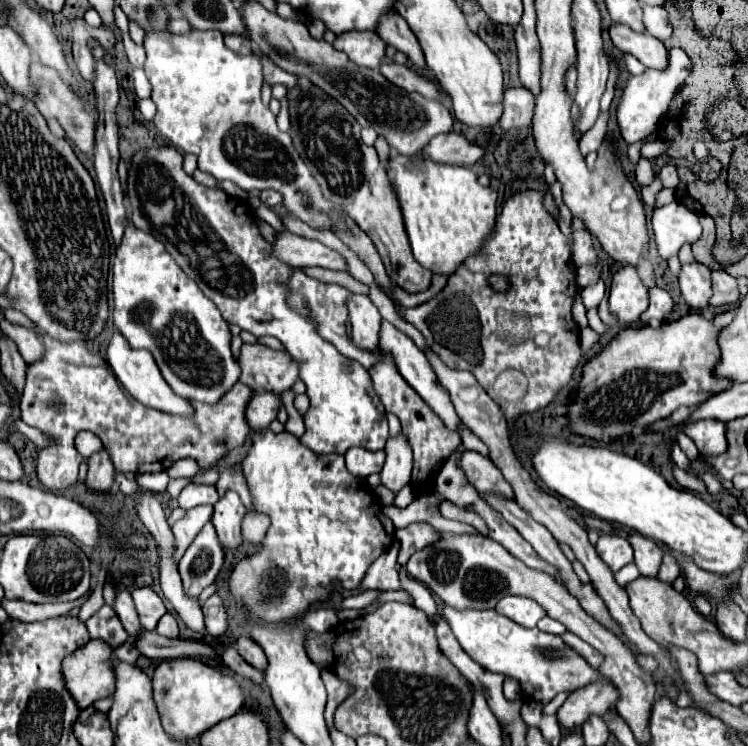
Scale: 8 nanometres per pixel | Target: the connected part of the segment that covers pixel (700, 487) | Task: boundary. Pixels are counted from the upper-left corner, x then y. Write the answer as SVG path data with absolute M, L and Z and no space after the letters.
M674 466L674 478L676 478L676 480L678 480L678 484L680 484L680 486L684 486L684 488L698 490L698 492L706 492L706 486L704 486L698 478L684 474L684 472L682 472L680 468L676 468L676 466Z

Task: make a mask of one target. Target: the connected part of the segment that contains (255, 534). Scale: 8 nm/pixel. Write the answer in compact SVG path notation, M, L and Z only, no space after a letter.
M246 514L242 520L242 538L252 542L252 544L260 544L260 540L264 540L264 534L268 530L268 518L264 518L264 514Z

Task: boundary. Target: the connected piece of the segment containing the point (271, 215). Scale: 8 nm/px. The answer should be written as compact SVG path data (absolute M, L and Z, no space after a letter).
M260 206L258 210L256 210L256 214L258 214L258 218L262 218L264 222L268 222L274 230L284 230L284 226L282 226L282 222L280 222L280 218L276 216L276 212L272 212L268 206Z

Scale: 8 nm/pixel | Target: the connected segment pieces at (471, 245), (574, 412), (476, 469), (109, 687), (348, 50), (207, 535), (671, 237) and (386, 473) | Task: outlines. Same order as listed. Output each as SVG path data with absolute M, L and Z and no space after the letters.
M396 156L390 160L390 168L394 170L394 186L396 186L400 206L402 206L404 224L406 224L414 258L432 274L450 276L458 270L458 266L464 264L468 256L482 250L486 238L496 232L496 192L492 188L480 186L476 174L470 168L434 164L428 158L424 158L424 162L408 170L406 162L408 158Z
M686 314L680 320L666 322L660 328L640 326L640 328L622 328L604 348L600 354L590 358L582 368L582 380L576 392L574 402L568 406L568 426L574 434L602 440L602 442L614 442L618 438L628 438L632 434L632 428L640 426L646 428L654 424L660 418L668 418L674 410L680 406L690 406L690 390L692 392L720 392L728 388L732 382L716 378L712 374L718 358L718 346L716 346L716 334L718 330L712 326L712 320L700 316L700 314Z
M464 450L460 464L468 480L476 486L480 494L498 494L504 498L514 498L512 488L508 486L504 476L496 470L490 458L484 458L482 454L476 454L472 450Z
M90 640L82 648L68 654L62 662L62 678L66 690L72 694L80 708L88 708L94 700L110 696L114 690L114 670L112 670L112 648L106 642Z
M350 30L340 36L336 36L334 44L336 50L342 50L352 62L364 68L378 68L384 58L386 44L380 40L380 36L372 30Z
M208 522L180 558L180 576L186 594L198 596L206 586L210 586L222 570L224 560L224 546L220 546L212 522Z
M678 202L654 210L652 230L658 254L664 260L676 256L684 244L694 244L702 234L702 226L696 218L696 212L688 210Z
M402 434L390 438L386 444L386 462L380 472L382 484L392 492L400 492L400 488L410 482L410 472L412 472L412 450L406 438Z

